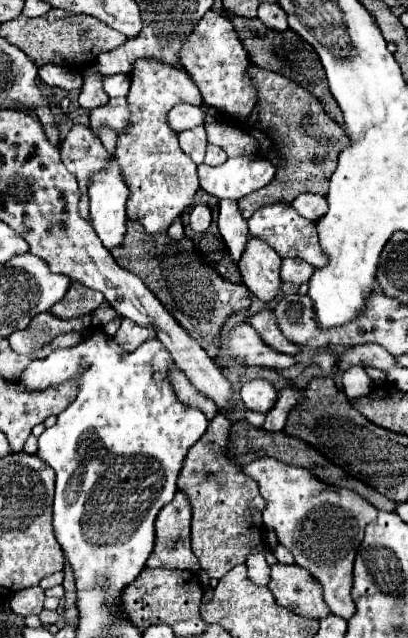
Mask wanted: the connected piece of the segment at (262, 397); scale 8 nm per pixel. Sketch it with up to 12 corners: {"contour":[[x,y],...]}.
{"contour":[[267,379],[241,387],[247,409],[267,413],[277,401],[277,389]]}

